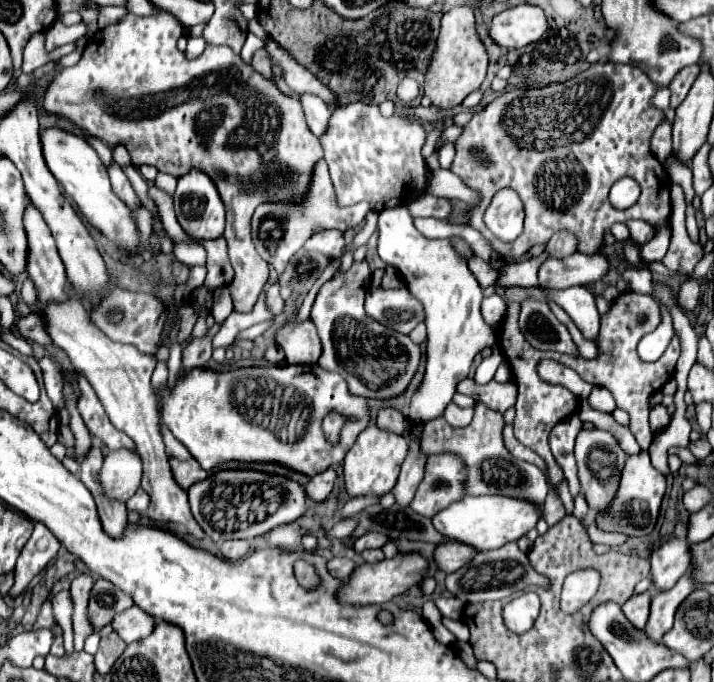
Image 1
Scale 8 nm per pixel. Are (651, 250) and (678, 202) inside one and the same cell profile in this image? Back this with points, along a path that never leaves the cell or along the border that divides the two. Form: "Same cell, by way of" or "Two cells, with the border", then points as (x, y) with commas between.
Two cells, with the border (660, 261), (666, 256), (666, 253), (668, 253), (668, 249), (670, 247), (671, 231), (668, 227)

